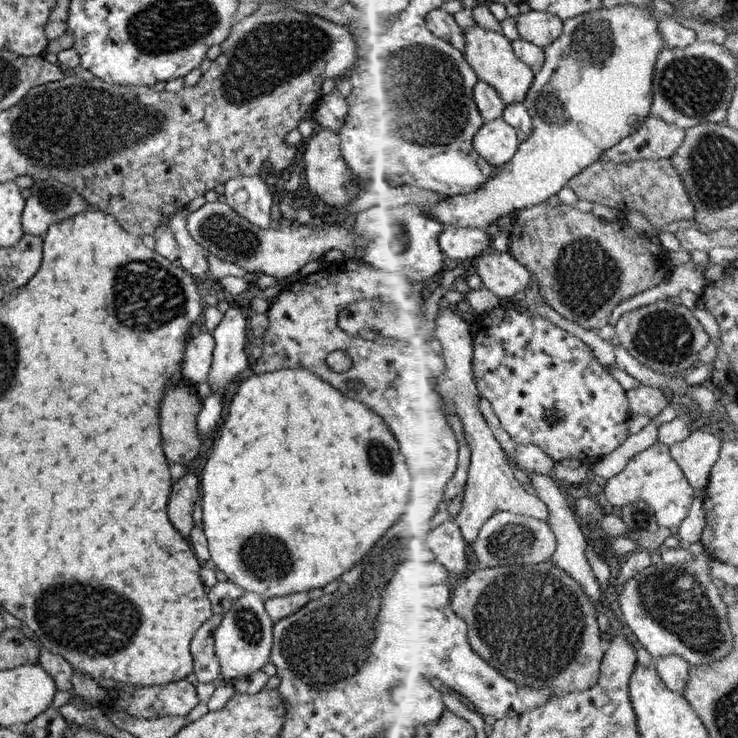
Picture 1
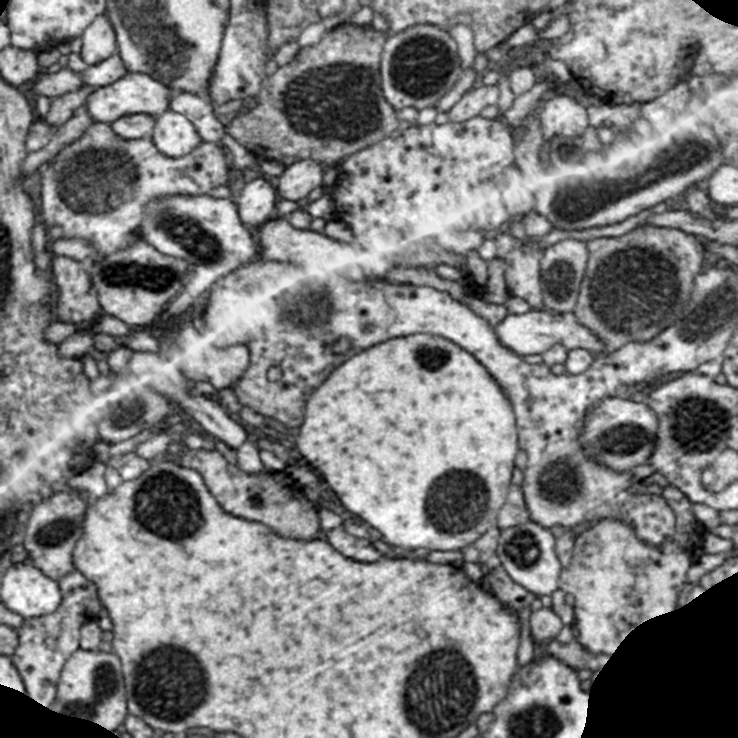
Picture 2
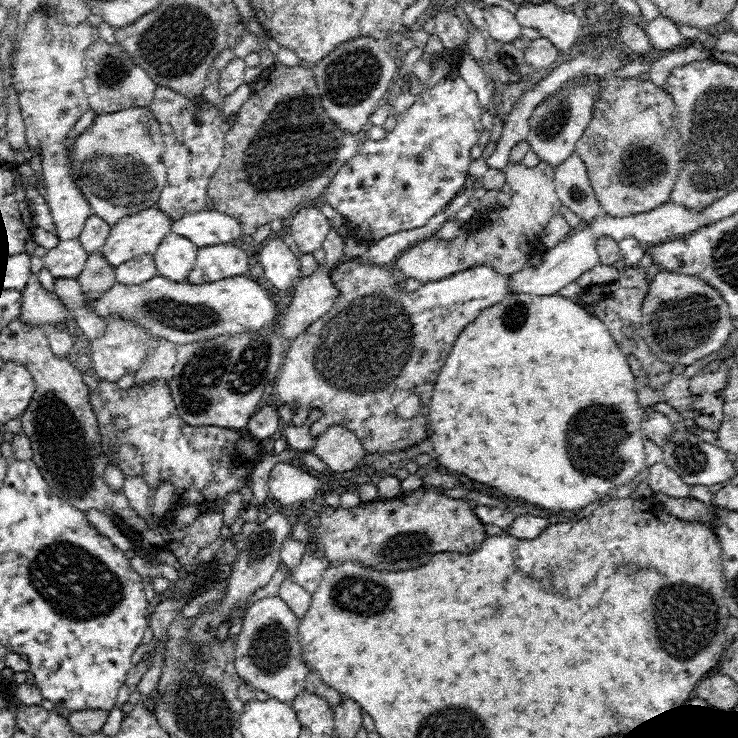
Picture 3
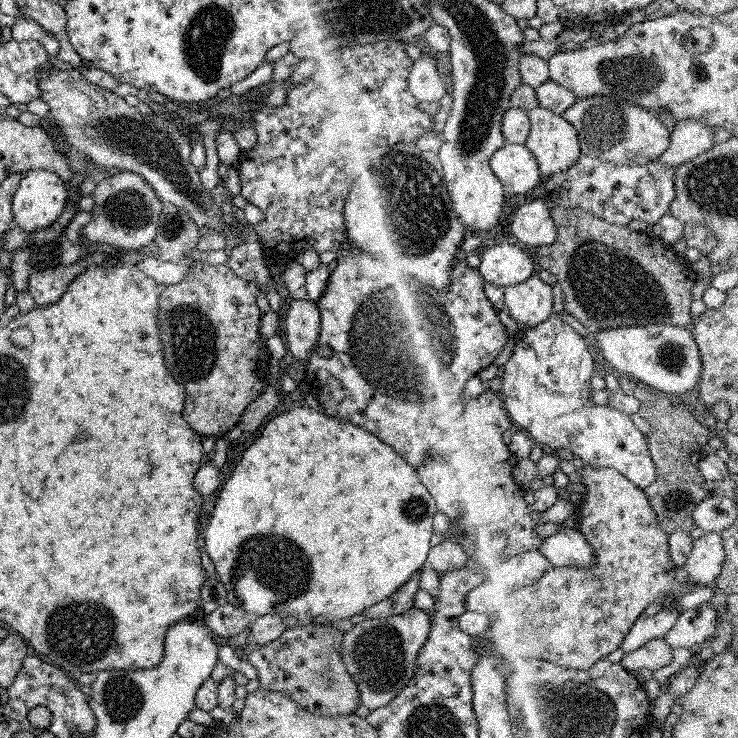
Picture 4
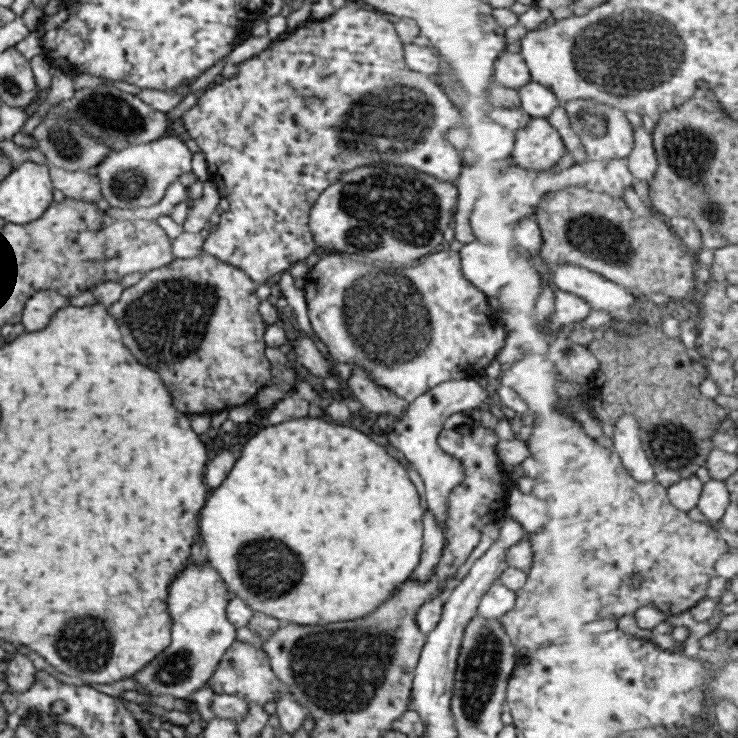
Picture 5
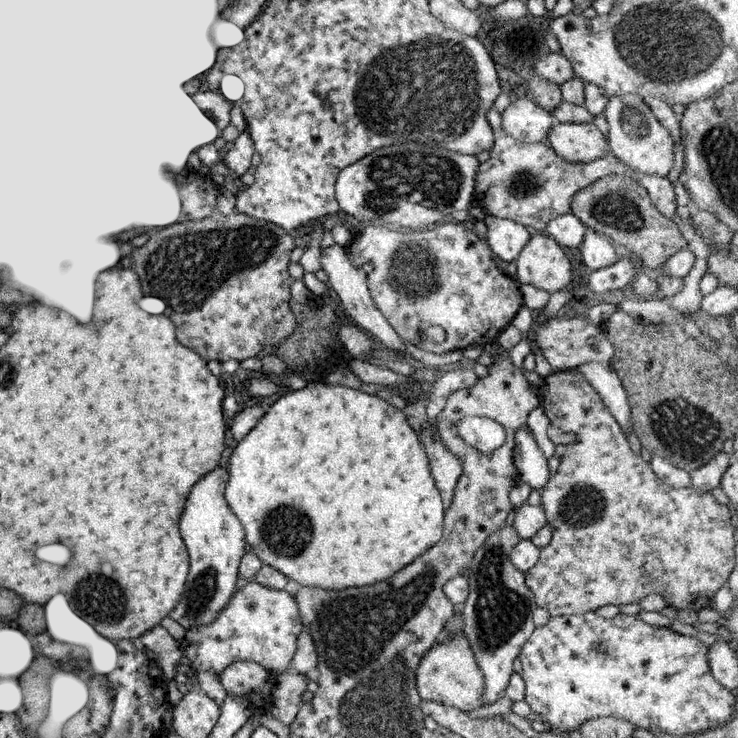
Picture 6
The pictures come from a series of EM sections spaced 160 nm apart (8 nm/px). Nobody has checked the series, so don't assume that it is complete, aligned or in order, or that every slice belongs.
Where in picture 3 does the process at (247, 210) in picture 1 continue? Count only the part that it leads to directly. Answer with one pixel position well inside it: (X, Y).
(289, 485)

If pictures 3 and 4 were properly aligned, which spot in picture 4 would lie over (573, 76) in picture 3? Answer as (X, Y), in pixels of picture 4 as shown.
(637, 580)

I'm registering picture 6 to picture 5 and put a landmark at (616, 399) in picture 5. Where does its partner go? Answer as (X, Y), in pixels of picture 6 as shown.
(640, 385)

